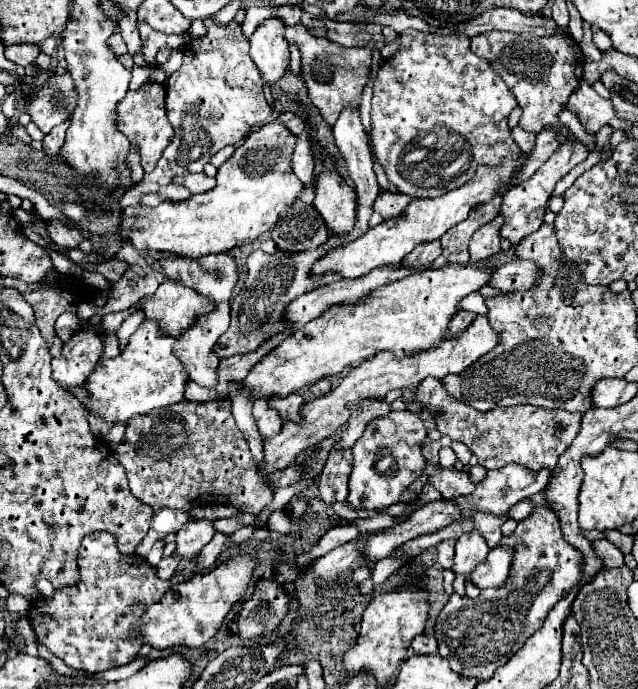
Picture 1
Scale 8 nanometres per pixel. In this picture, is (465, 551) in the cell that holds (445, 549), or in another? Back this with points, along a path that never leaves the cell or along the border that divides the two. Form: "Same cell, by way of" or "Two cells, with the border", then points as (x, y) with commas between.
Two cells, with the border (452, 569), (456, 540)

